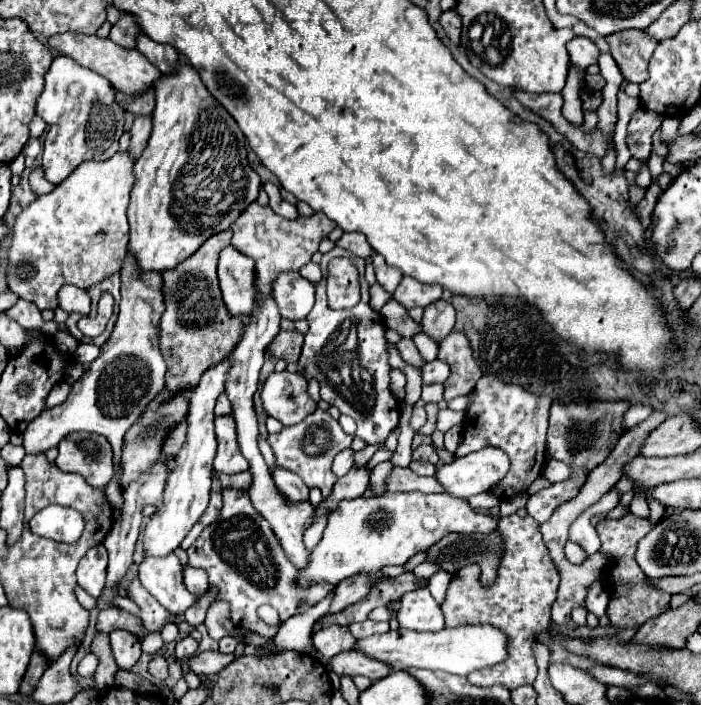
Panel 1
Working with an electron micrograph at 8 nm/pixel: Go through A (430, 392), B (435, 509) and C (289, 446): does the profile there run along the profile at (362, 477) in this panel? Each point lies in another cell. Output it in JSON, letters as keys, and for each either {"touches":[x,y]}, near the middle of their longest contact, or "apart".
{"A":"apart","B":{"touches":[342,499]},"C":{"touches":[332,489]}}

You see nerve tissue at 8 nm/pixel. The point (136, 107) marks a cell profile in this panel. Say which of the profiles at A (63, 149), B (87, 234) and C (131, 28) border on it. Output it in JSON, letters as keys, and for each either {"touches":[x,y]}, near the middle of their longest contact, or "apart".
{"A":{"touches":[118,103]},"B":"apart","C":"apart"}

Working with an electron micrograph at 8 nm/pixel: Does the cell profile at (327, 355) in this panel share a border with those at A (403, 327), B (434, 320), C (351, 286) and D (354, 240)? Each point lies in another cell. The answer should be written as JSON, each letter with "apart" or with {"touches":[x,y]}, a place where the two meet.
{"A":{"touches":[383,319]},"B":"apart","C":{"touches":[359,282]},"D":{"touches":[350,252]}}

